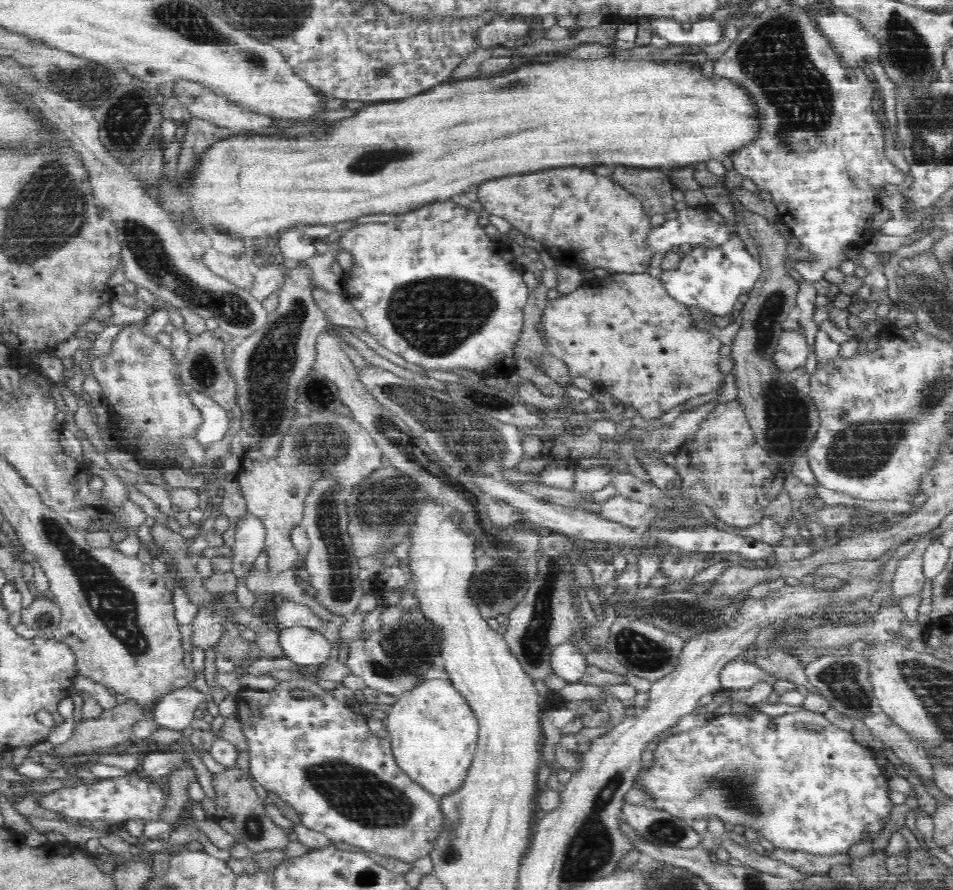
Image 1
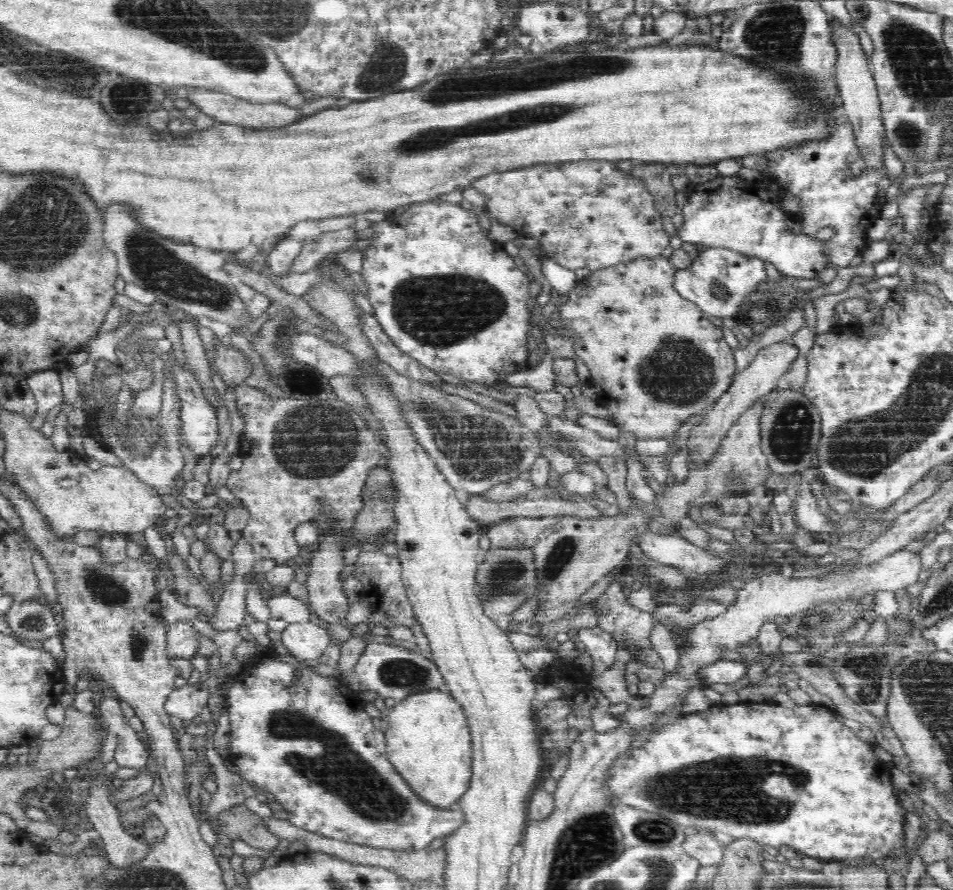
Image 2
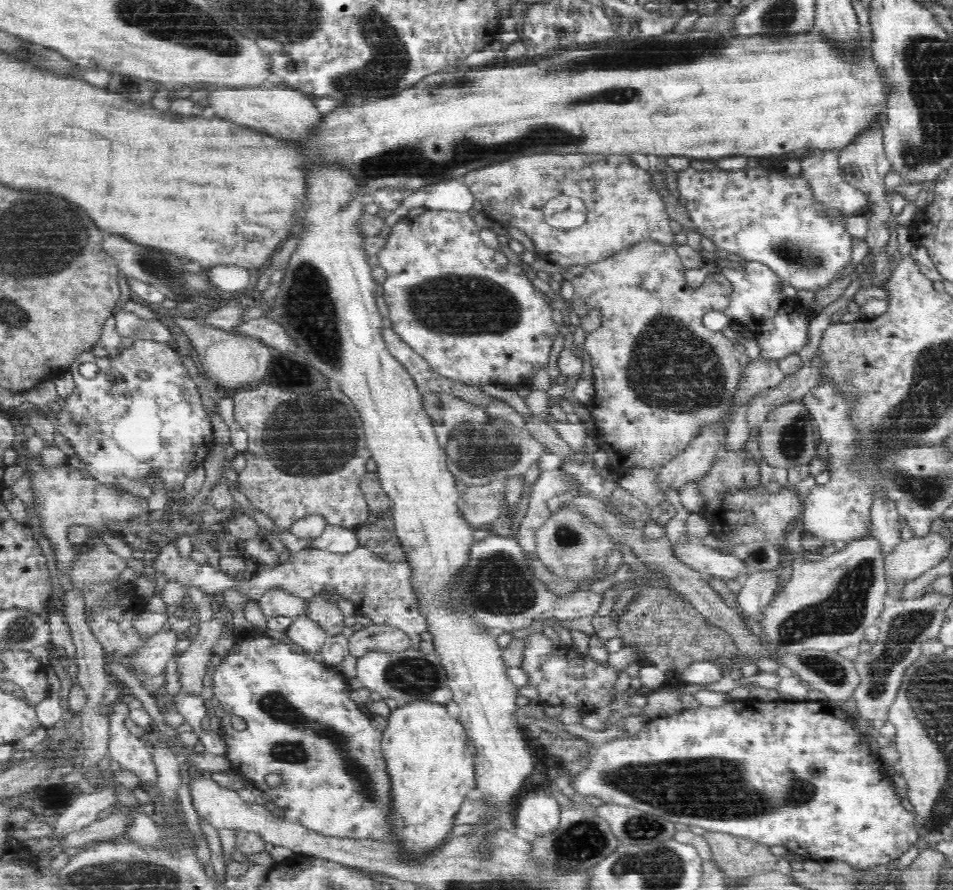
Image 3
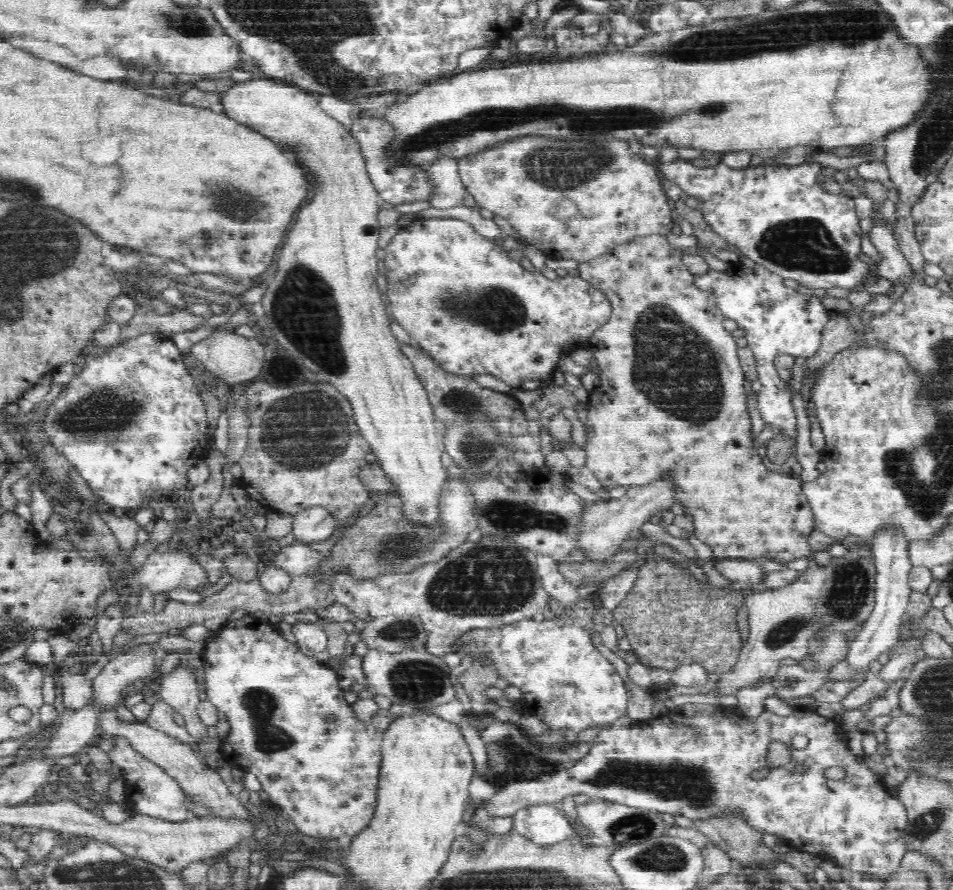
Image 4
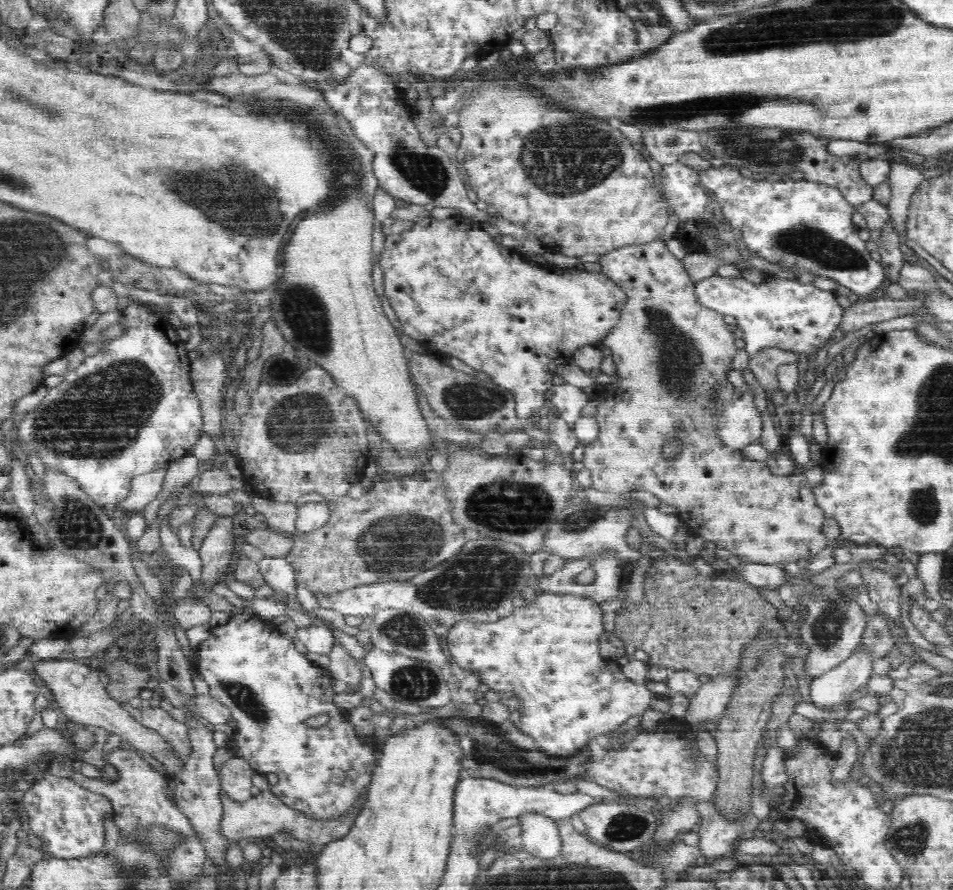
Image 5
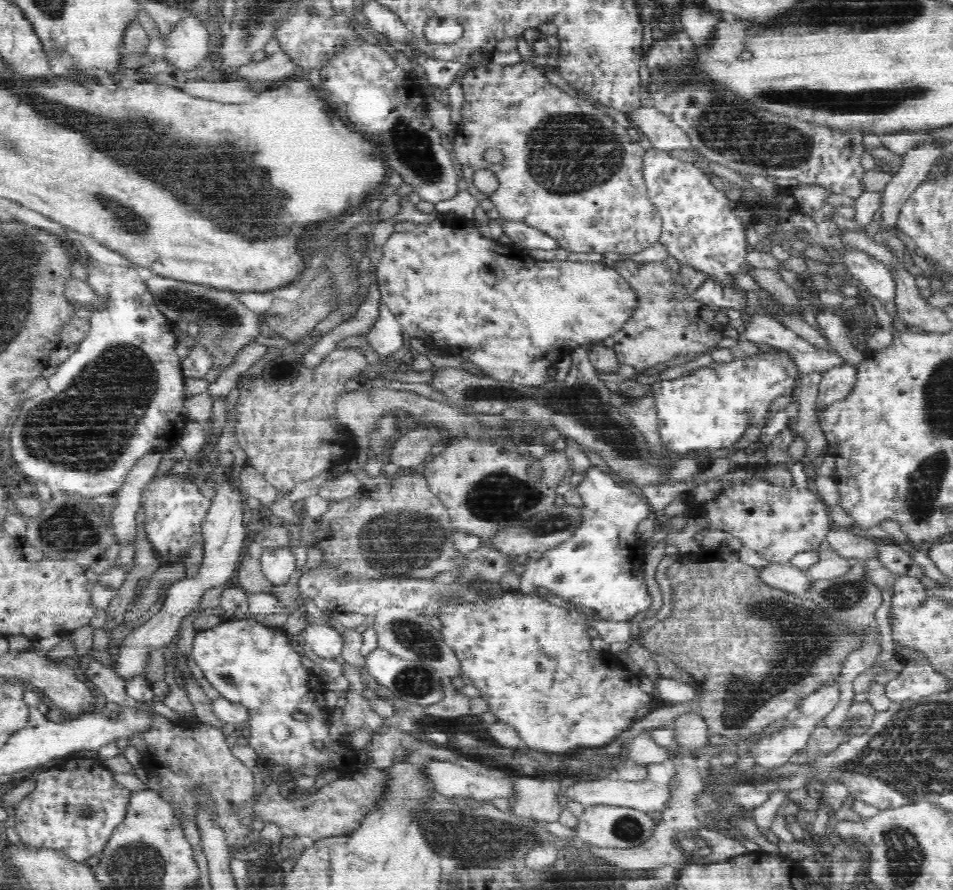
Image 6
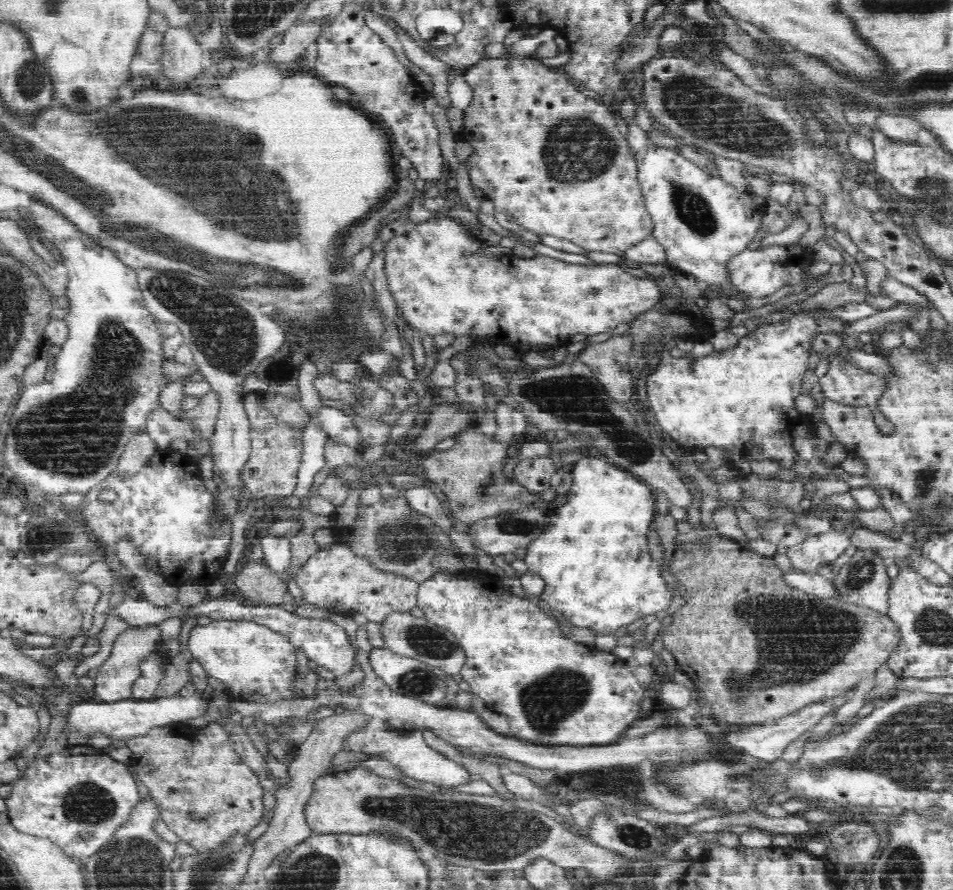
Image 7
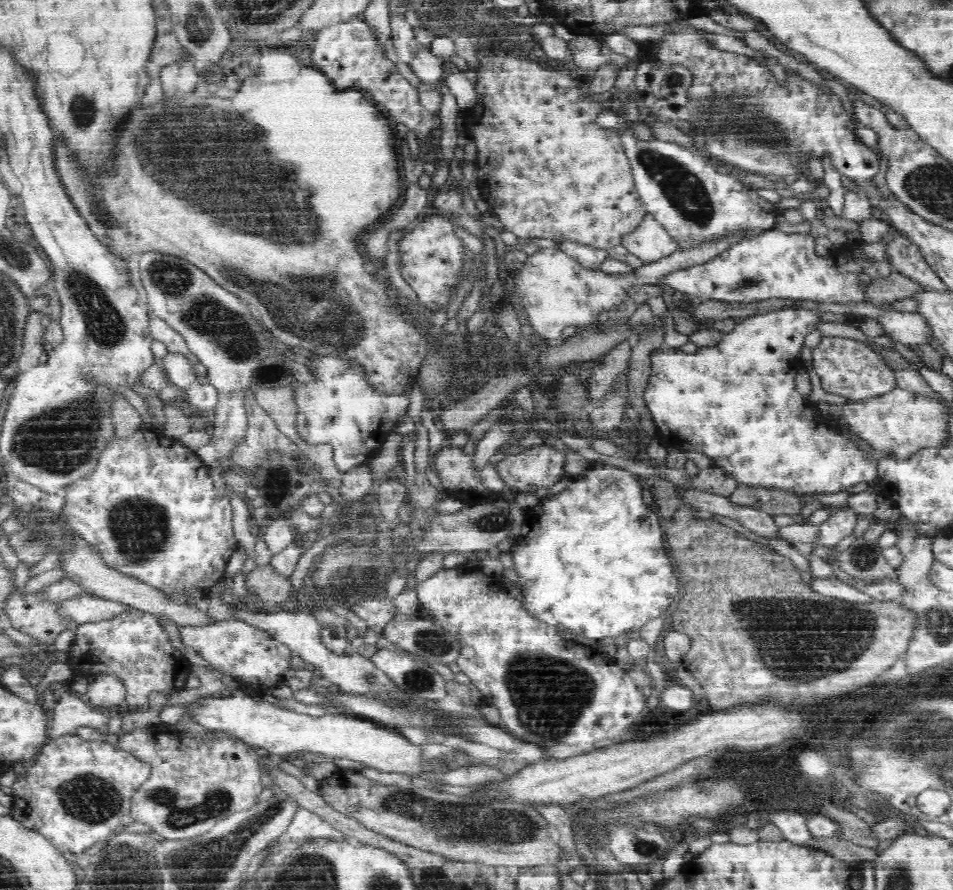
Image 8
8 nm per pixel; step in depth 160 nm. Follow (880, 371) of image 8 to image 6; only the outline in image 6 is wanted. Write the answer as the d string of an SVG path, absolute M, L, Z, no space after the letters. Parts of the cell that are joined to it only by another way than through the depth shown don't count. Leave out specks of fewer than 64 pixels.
M844 363L822 372L819 393L816 399L817 410L824 411L827 406L845 399L856 386L858 376L855 365Z

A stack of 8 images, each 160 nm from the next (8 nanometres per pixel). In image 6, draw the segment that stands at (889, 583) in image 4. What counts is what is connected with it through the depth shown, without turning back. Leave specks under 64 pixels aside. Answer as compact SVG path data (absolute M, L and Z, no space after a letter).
M834 679L829 682L829 685L822 685L816 692L810 693L808 697L803 698L801 702L801 712L791 718L788 726L782 729L781 732L769 731L770 736L764 736L752 744L751 754L754 756L755 763L764 768L776 768L786 765L791 756L794 756L798 751L803 750L807 746L810 734L824 723L825 717L828 716L838 706L840 702L840 686L838 680Z

